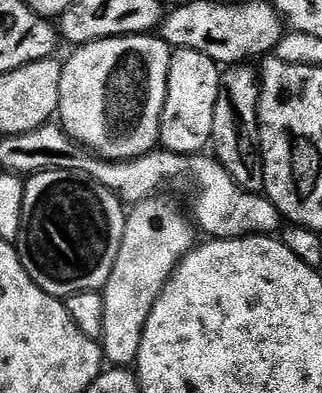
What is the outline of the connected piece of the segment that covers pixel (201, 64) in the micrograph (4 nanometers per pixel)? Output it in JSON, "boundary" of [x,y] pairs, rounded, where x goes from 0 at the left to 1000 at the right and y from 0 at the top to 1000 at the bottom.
{"boundary":[[[602,125],[537,127],[522,188],[516,267],[497,310],[497,364],[506,382],[599,397],[661,361],[658,331],[671,277],[689,249],[689,170],[640,135]]]}

